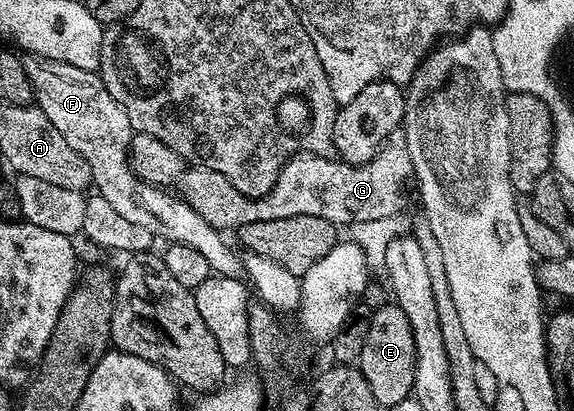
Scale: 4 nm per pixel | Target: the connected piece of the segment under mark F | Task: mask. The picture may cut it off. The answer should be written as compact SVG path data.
M46 56L24 57L25 73L33 87L36 107L47 114L51 126L67 138L67 146L75 150L91 166L92 187L107 198L109 205L120 217L135 228L146 228L154 237L162 236L169 244L191 246L207 258L210 269L219 276L237 276L243 260L229 249L218 229L210 226L180 195L164 187L143 182L129 167L129 144L135 135L131 122L119 102L111 98L107 86L97 72L79 70L67 62L55 62Z

